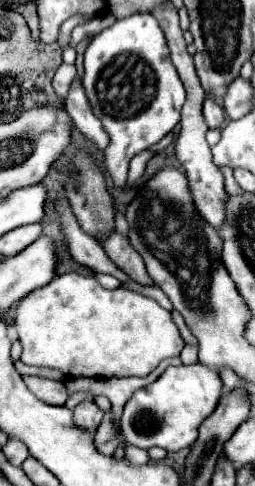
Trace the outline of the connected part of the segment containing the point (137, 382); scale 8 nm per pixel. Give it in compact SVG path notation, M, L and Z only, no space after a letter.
M174 357L168 359L168 361L162 361L158 367L148 375L148 377L78 377L78 379L68 379L68 381L66 381L66 389L68 389L70 393L84 391L90 393L90 395L94 395L94 397L96 397L96 395L104 395L104 397L108 397L110 403L112 403L112 413L116 415L116 423L120 423L122 409L124 409L126 401L132 397L132 393L138 391L138 389L142 389L142 387L146 387L146 385L154 383L166 368L172 365L182 365L180 358Z

